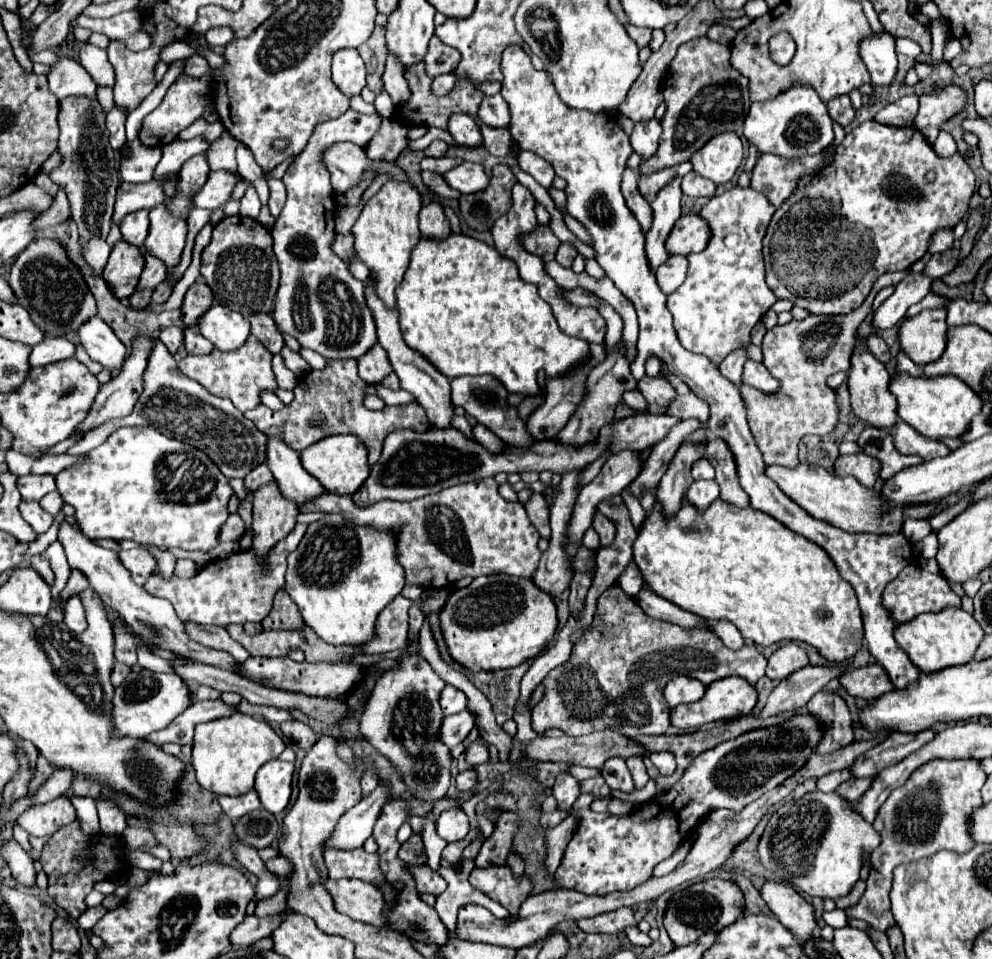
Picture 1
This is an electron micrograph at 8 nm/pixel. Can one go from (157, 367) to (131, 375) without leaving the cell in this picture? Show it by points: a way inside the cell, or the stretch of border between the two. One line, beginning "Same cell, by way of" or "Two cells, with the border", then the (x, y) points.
Two cells, with the border (105, 423), (110, 420), (126, 418), (133, 411), (138, 398), (143, 394), (142, 376), (149, 362), (150, 352), (153, 350), (154, 340)

